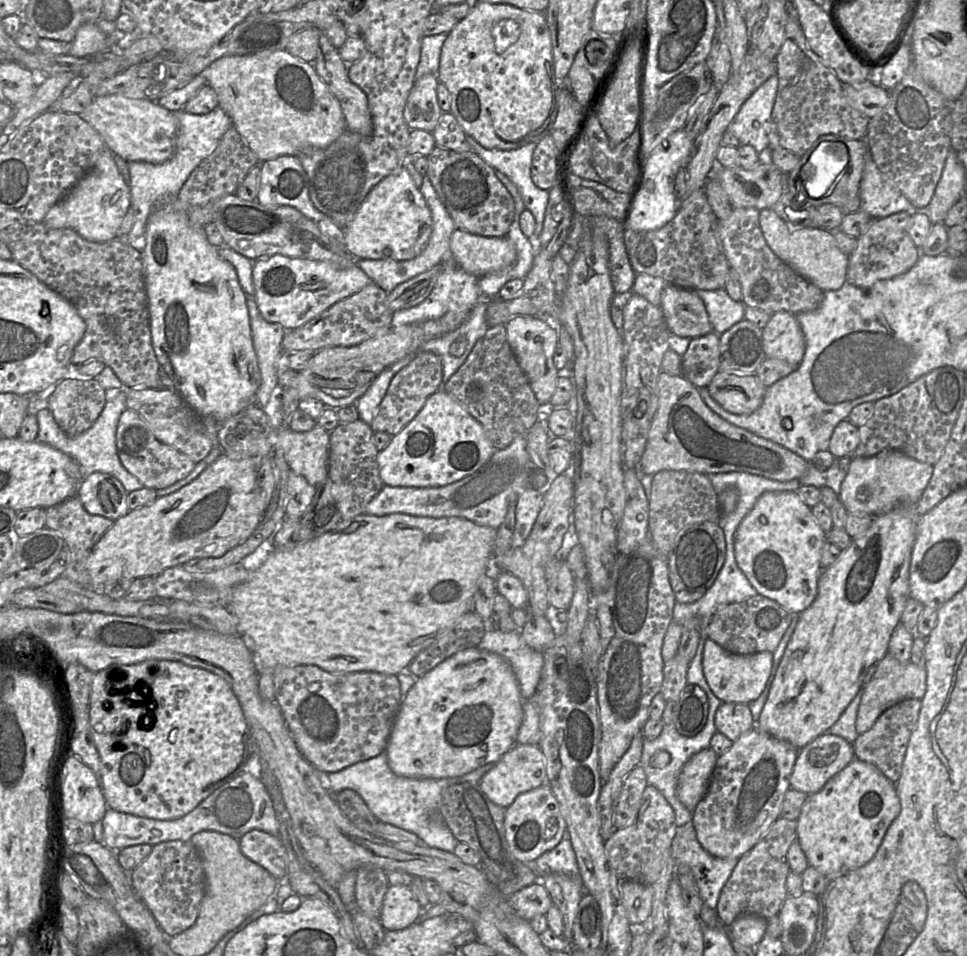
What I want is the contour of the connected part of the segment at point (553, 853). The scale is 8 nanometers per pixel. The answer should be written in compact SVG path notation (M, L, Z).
M566 835L553 849L545 852L535 861L524 864L528 864L538 878L550 873L579 876L576 855L571 840Z

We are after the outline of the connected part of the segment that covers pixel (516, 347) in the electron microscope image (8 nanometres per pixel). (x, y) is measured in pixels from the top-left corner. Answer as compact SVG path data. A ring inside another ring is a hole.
M516 316L510 319L505 327L508 343L517 358L519 366L528 378L538 403L544 409L548 409L560 376L560 371L553 362L555 349L559 345L555 326L551 322L532 316Z

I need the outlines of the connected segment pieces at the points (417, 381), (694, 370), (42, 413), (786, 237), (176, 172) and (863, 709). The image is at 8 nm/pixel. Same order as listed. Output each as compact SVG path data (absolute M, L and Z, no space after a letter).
M423 352L398 372L392 379L387 392L379 405L370 425L374 432L386 432L397 435L421 411L427 399L437 392L443 379L443 363L439 356L432 352Z
M710 332L690 341L682 356L682 376L695 387L707 387L719 372L719 335Z
M119 392L113 400L106 403L93 426L75 437L69 437L61 430L49 409L39 410L36 414L38 421L37 440L60 450L74 459L80 467L81 480L94 472L103 472L118 479L127 493L140 490L144 485L121 464L116 446L118 423L122 413L127 409L126 400L126 393Z
M771 208L759 211L759 223L763 237L774 254L816 287L822 291L836 291L846 282L849 256L838 248L833 232L794 227Z
M220 107L203 115L195 115L182 110L173 112L177 118L177 137L172 158L161 164L128 162L131 207L118 230L118 237L128 237L130 244L144 236L152 212L177 198L194 169L216 149L225 132L232 127L231 119Z
M886 654L876 665L876 672L864 687L856 717L856 731L863 734L869 730L878 717L888 708L906 699L922 700L926 691L926 671L910 661L900 662Z

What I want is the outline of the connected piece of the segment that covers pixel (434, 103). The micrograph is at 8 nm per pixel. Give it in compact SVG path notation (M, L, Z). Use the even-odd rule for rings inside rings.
M434 74L415 80L404 108L404 119L411 130L432 133L438 125L443 114L437 97L439 83Z

